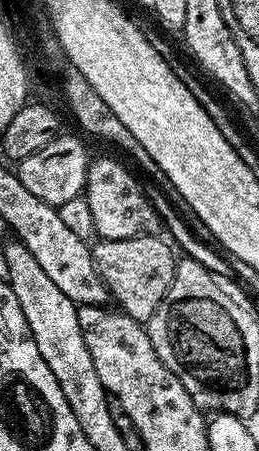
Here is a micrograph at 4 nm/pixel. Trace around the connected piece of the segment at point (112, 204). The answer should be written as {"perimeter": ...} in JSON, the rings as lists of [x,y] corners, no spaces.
{"perimeter":[[[109,156],[103,157],[102,160],[94,159],[90,163],[83,197],[91,210],[94,233],[100,239],[135,238],[158,231],[157,212],[153,209],[152,202],[137,185],[136,178],[119,161],[112,160]]]}

